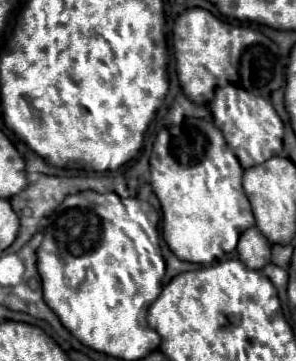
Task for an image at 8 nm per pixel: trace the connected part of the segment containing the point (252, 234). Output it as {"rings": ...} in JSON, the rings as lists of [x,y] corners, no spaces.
{"rings":[[[253,226],[241,234],[239,244],[237,244],[237,254],[239,254],[239,260],[245,262],[249,268],[261,270],[271,260],[271,244]]]}

